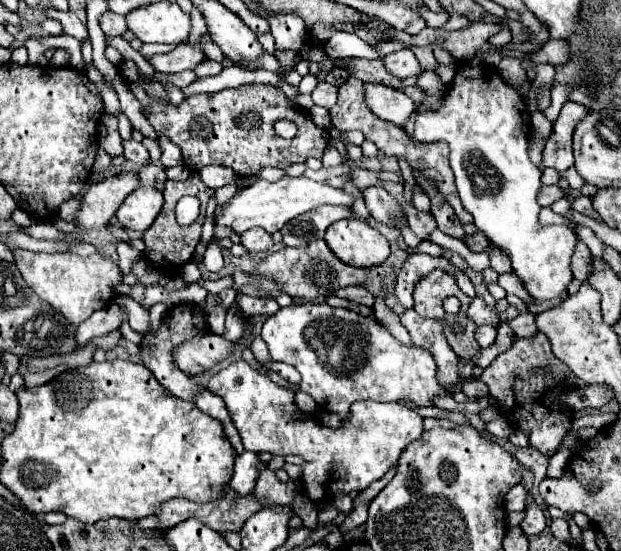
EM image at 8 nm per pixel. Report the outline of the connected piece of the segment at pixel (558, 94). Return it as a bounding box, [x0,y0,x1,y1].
[543,86,569,120]

